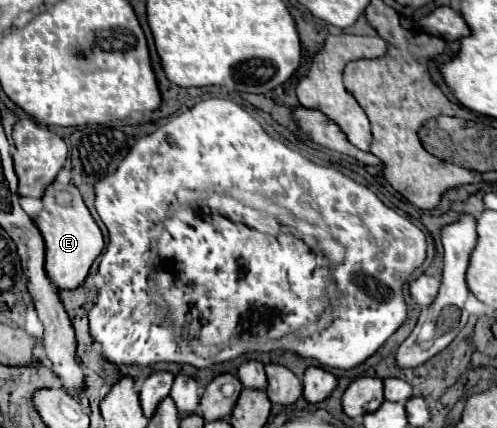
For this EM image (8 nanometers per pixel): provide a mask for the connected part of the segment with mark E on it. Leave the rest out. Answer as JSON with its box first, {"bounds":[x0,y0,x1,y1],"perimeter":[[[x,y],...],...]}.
{"bounds":[34,183,104,291],"perimeter":[[[52,183],[42,197],[42,205],[44,207],[34,219],[34,223],[40,229],[46,247],[44,255],[46,275],[58,291],[74,291],[84,283],[90,265],[100,255],[104,247],[104,237],[98,225],[94,223],[90,211],[86,209],[80,191],[74,185]]]}

